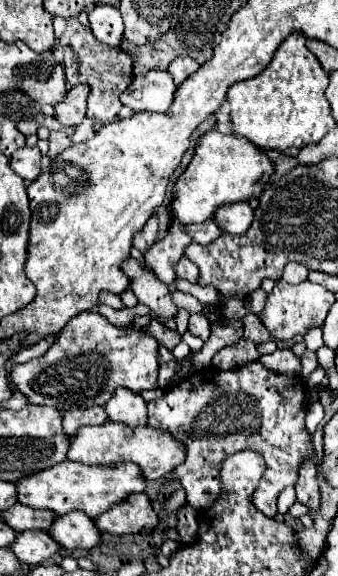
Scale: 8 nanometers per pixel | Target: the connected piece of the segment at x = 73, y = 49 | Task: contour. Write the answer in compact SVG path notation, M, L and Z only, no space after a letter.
M67 18L67 28L59 38L63 52L65 52L65 78L67 84L75 84L75 82L85 82L91 86L91 94L87 98L87 118L95 120L97 126L109 124L113 120L117 120L117 112L121 110L121 102L119 96L121 92L129 86L129 82L133 80L133 66L131 66L131 58L121 50L121 48L109 48L105 44L101 44L93 32L85 26L79 24L77 18Z

